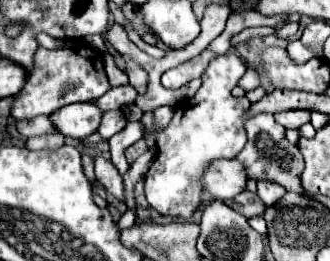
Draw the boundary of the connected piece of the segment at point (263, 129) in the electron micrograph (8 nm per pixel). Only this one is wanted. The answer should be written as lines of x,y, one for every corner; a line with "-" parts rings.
271,113
255,115
253,119
249,119
245,123
245,131
247,131
247,145
243,147
243,151
235,159
243,161
243,167
247,169
247,177
255,179
255,181
263,181
263,177
271,177
271,181
279,181
279,185
283,185
285,191
299,193
299,195
307,197
305,189
301,189
303,157
301,157
297,145
283,141
285,129
275,123
273,115

